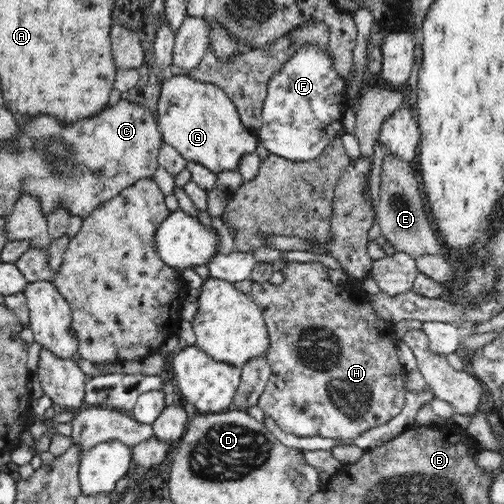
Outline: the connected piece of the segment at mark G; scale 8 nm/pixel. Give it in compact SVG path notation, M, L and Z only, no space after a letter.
M174 75L162 82L157 103L157 122L163 136L163 142L174 147L188 161L198 162L212 172L226 175L230 170L236 171L238 160L242 154L256 150L257 132L242 125L234 103L217 84L200 82L188 75Z

